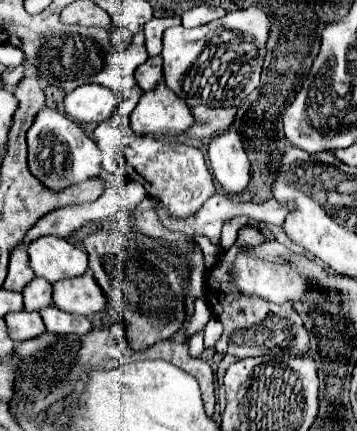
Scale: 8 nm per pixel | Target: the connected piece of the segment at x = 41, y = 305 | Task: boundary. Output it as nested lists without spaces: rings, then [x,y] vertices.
[[[34,278],[22,292],[24,310],[40,312],[52,304],[52,284],[42,278]]]

